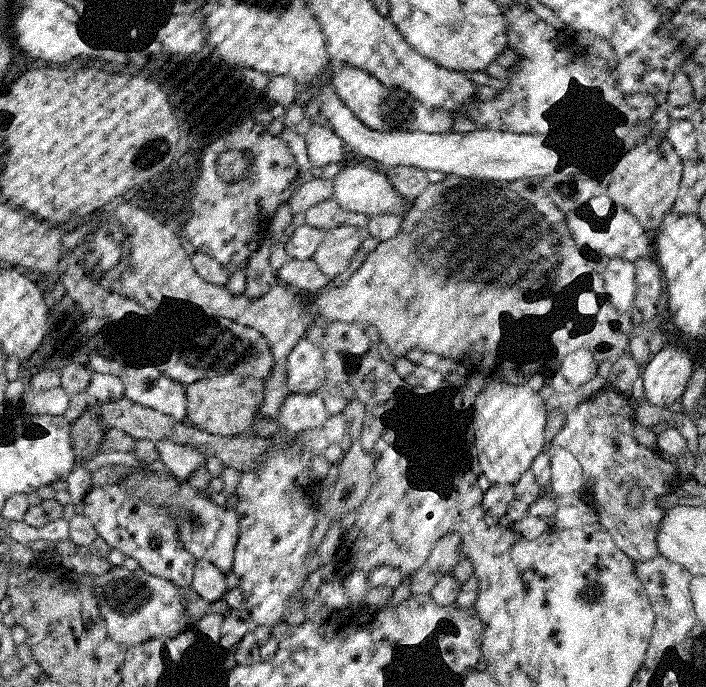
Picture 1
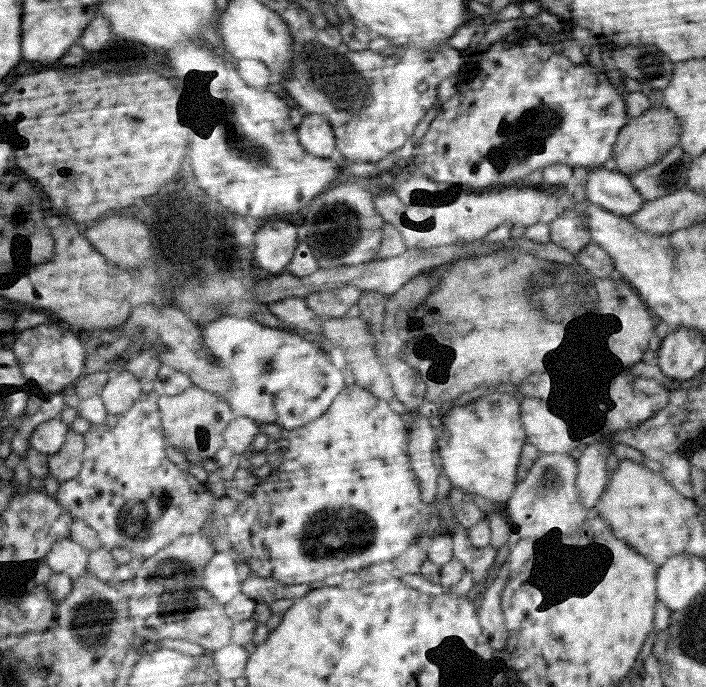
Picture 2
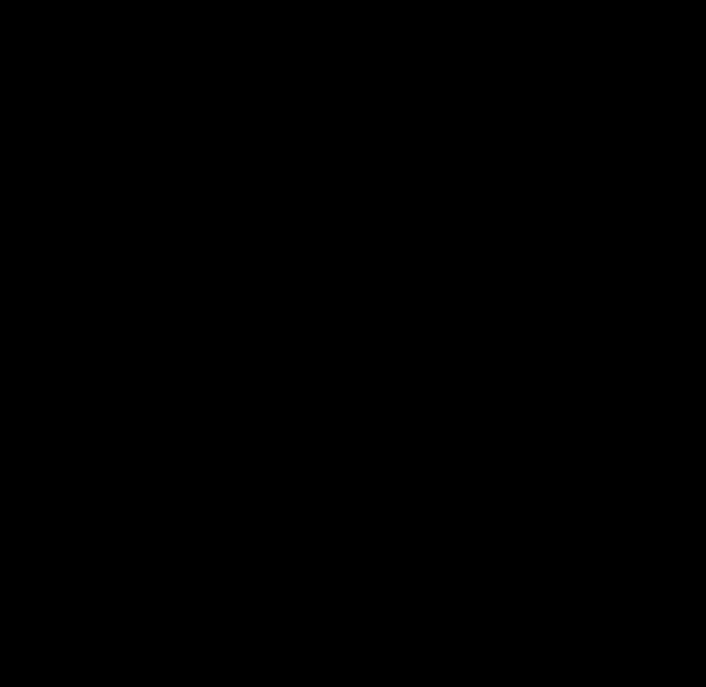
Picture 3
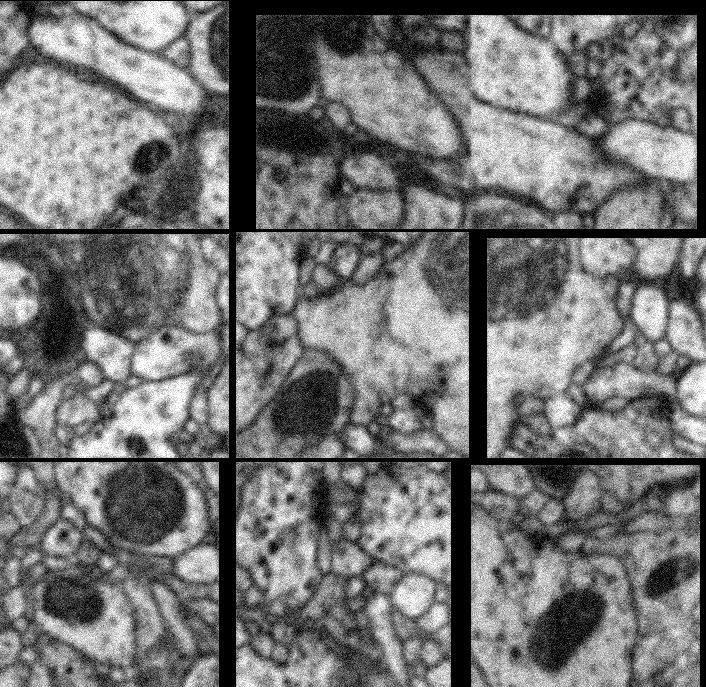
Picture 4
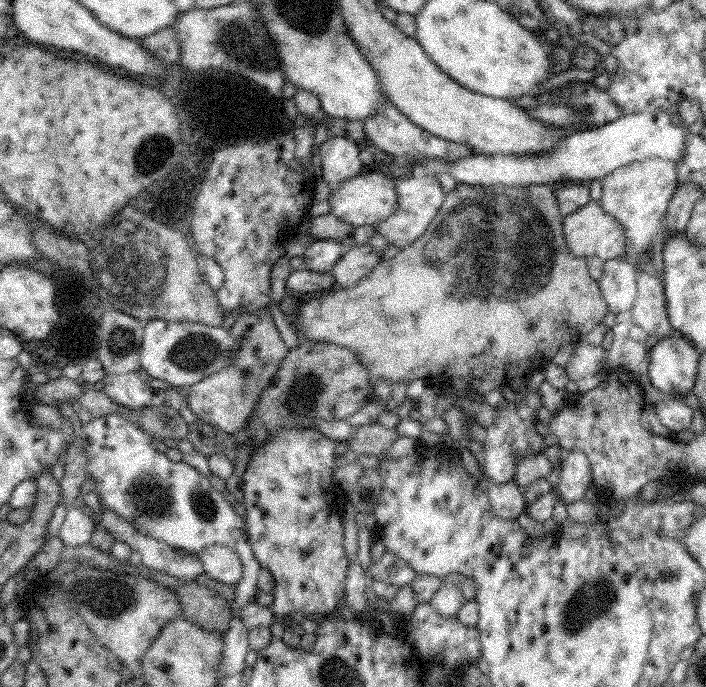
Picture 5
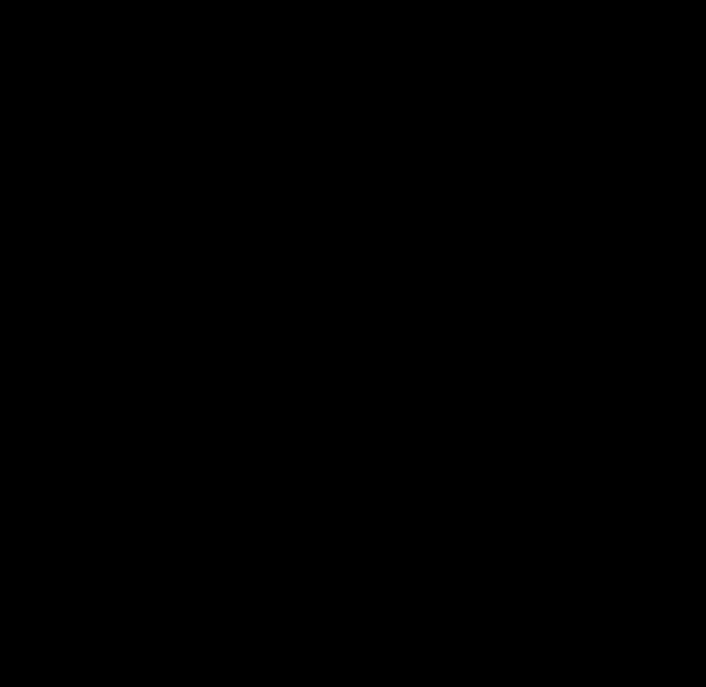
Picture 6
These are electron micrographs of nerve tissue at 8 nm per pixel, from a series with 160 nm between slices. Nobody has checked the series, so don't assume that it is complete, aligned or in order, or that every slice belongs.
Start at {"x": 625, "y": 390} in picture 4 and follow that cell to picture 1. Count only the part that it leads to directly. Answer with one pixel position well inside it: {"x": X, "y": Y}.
{"x": 579, "y": 370}

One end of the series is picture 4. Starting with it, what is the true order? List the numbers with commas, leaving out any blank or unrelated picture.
4, 5, 1, 2

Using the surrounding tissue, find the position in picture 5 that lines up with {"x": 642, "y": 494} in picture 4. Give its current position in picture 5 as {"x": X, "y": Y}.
{"x": 641, "y": 483}

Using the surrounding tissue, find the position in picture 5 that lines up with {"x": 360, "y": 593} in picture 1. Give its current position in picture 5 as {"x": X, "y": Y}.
{"x": 379, "y": 585}

